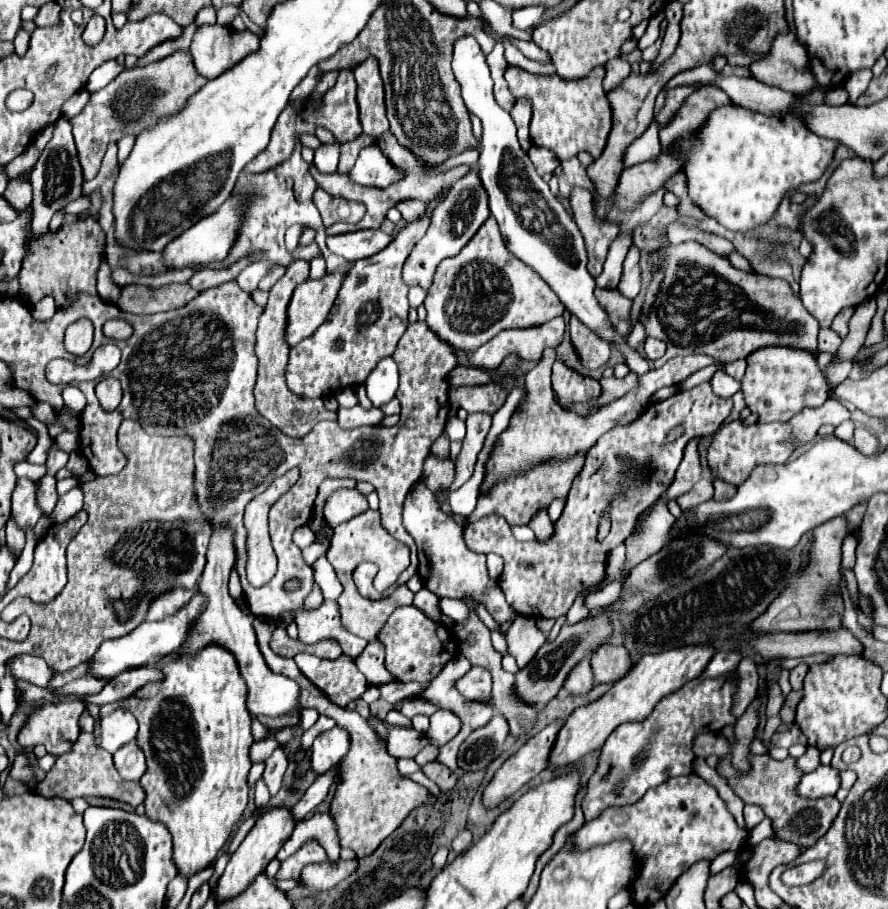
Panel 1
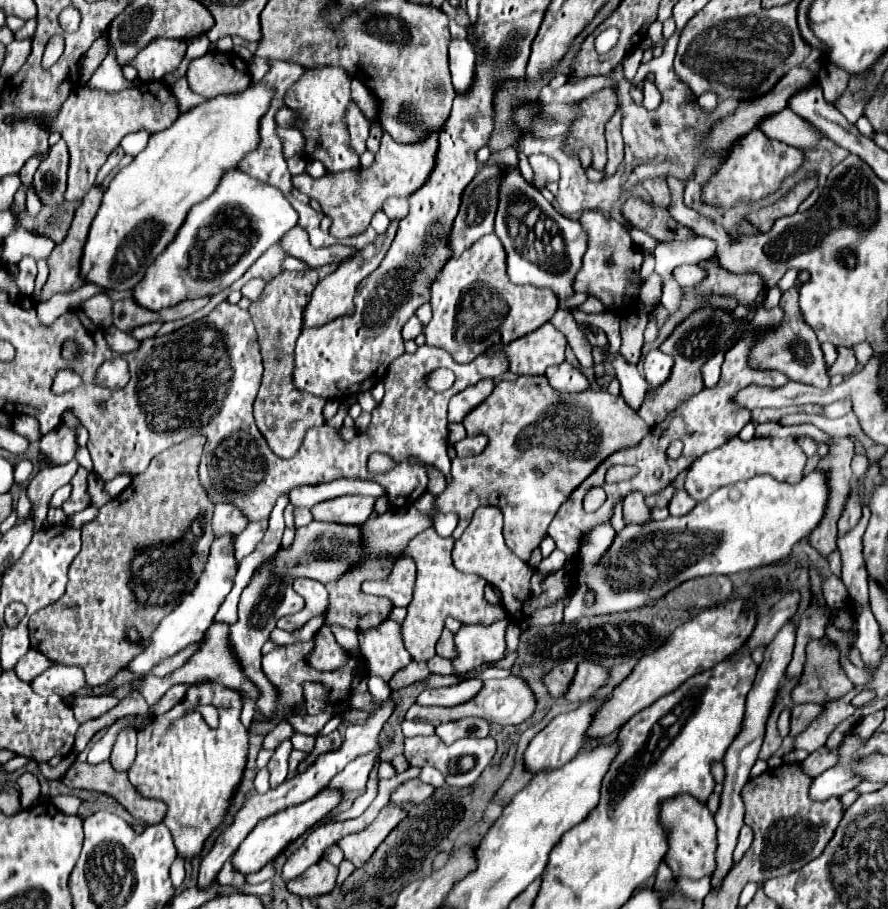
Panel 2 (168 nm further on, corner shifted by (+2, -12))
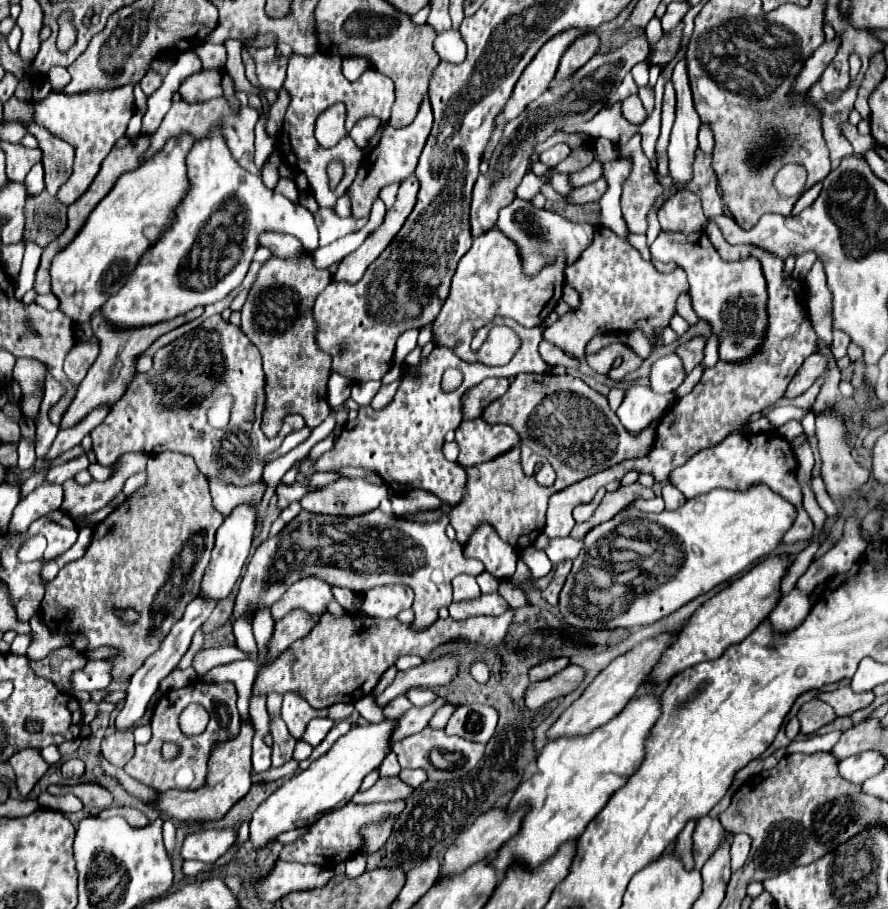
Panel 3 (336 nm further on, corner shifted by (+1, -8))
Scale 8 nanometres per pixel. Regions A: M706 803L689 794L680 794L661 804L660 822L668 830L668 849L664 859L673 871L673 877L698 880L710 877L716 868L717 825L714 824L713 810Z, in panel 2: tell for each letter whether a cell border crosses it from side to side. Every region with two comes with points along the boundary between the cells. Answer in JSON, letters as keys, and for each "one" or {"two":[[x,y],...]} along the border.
{"A":"one"}

